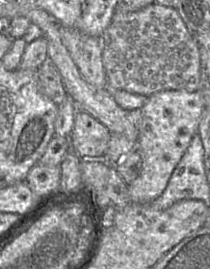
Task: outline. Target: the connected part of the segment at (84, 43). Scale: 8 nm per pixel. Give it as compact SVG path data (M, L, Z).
M64 26L60 27L60 37L82 77L97 88L107 88L102 37L89 36Z

